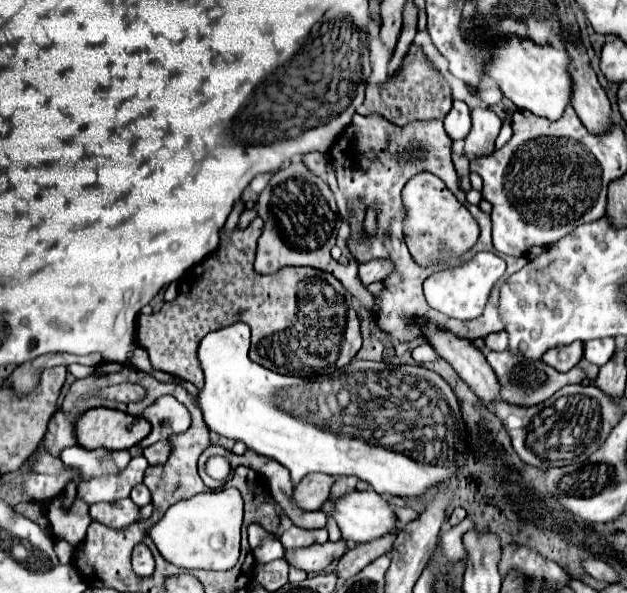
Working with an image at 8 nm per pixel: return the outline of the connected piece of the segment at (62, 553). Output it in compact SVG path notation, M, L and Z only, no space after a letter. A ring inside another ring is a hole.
M55 541L55 553L57 553L57 557L59 557L59 561L61 563L71 563L71 557L73 557L73 547L67 543L67 541Z

